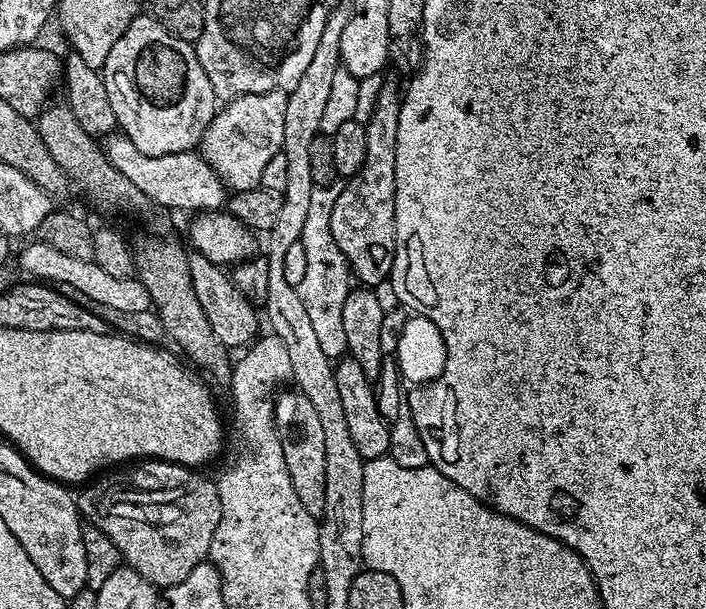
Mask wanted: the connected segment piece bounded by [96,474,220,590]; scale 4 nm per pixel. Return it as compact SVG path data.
M206 474L203 480L192 480L192 484L196 484L196 500L184 500L180 494L172 494L161 504L136 502L128 512L120 512L118 518L104 512L104 520L96 526L112 539L114 546L118 546L127 567L142 574L142 578L160 590L182 582L194 566L208 560L210 538L214 538L220 517L220 495L211 475Z

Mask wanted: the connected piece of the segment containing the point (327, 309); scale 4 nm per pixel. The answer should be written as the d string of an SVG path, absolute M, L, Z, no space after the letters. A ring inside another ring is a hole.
M335 182L331 186L316 186L310 194L309 211L305 217L302 230L303 249L307 251L306 275L296 288L296 293L313 323L314 334L321 343L322 352L331 360L339 359L347 353L346 332L343 329L343 303L352 289L351 268L346 262L342 250L334 242L330 230L330 214L333 213L334 202L341 193L343 185Z

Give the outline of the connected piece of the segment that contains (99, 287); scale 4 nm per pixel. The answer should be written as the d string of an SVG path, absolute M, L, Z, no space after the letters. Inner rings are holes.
M41 242L33 243L26 245L20 252L20 268L28 275L25 277L36 282L63 286L65 289L73 288L73 290L68 290L73 293L81 292L81 294L76 294L83 297L85 301L110 306L114 310L146 310L153 307L153 302L148 296L143 280L139 278L119 280L109 274L108 271L102 270L102 266L98 266L92 260L76 258L74 254L64 254L62 251L54 250L52 246Z

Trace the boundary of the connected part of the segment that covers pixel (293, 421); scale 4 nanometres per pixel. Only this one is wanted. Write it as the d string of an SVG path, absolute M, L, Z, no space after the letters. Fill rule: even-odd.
M299 390L281 391L276 398L276 429L282 442L282 454L286 458L286 466L290 470L290 482L294 482L294 490L298 493L298 498L306 510L314 517L323 517L326 506L326 446L322 435L322 425L318 419L318 413L314 411L314 406L306 394Z

